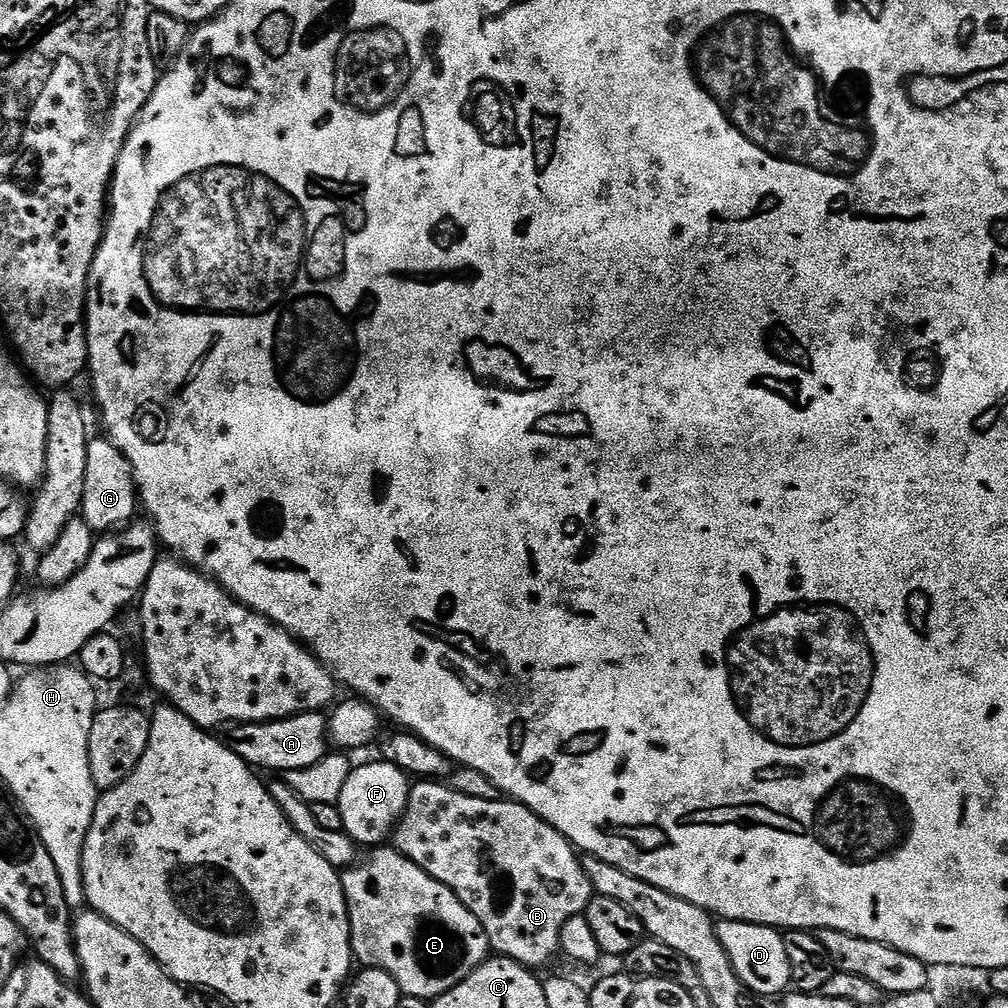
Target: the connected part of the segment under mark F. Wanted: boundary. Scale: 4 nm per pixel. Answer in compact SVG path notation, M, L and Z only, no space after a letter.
M376 758L373 764L353 767L352 773L346 778L346 786L342 786L339 810L342 814L344 831L357 845L380 846L384 840L393 835L408 805L410 776L398 765L389 764L383 758Z

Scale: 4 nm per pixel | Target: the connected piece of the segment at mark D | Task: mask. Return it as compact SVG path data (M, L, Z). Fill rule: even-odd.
M716 920L718 942L730 958L738 978L744 985L759 996L779 997L789 991L792 983L790 957L786 955L786 942L777 929L764 924L747 924L741 920Z

